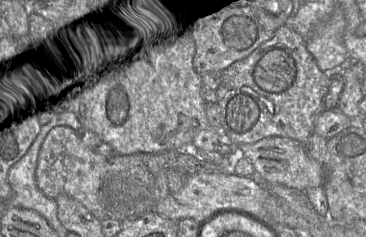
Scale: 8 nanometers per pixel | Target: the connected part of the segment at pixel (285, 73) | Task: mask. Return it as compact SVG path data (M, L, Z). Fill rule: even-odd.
M283 24L271 39L249 56L222 71L222 82L216 90L221 126L235 146L255 143L268 137L286 137L304 143L314 133L315 121L325 110L323 100L329 87L330 77L318 67L307 50L305 37Z

